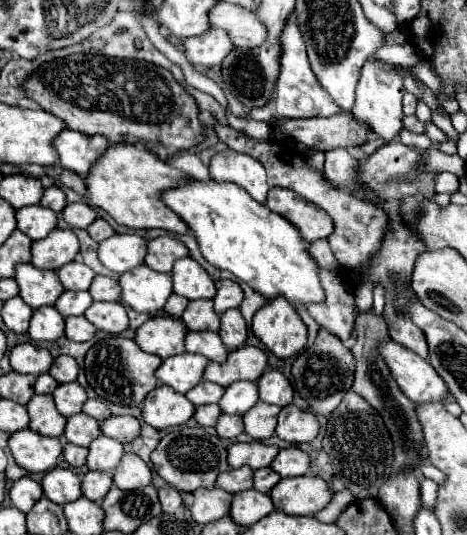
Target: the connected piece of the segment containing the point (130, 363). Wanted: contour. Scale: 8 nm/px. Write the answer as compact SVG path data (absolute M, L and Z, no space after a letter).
M107 335L101 341L93 343L93 347L87 351L83 369L87 383L95 389L99 397L121 407L141 407L145 395L157 387L155 369L159 365L161 359L157 355L141 351L133 339Z

